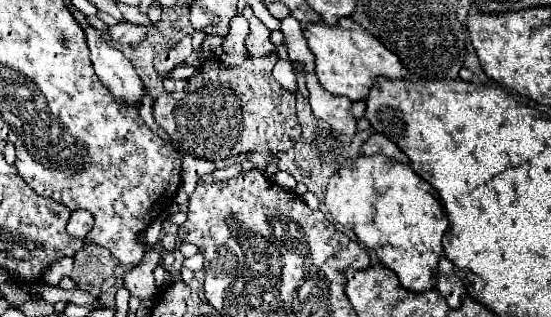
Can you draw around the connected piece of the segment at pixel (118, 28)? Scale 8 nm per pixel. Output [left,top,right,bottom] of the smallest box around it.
[106,23,146,43]

